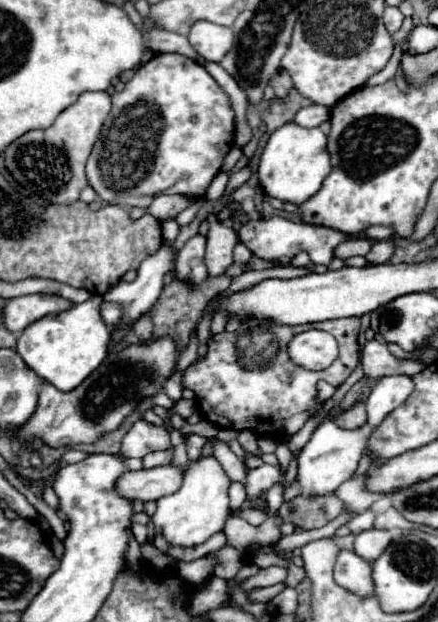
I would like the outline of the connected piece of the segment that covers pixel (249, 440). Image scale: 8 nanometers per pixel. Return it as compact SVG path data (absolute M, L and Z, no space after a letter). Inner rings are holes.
M248 429L238 431L238 443L240 443L246 451L258 455L258 437L256 437L252 431L248 431Z

